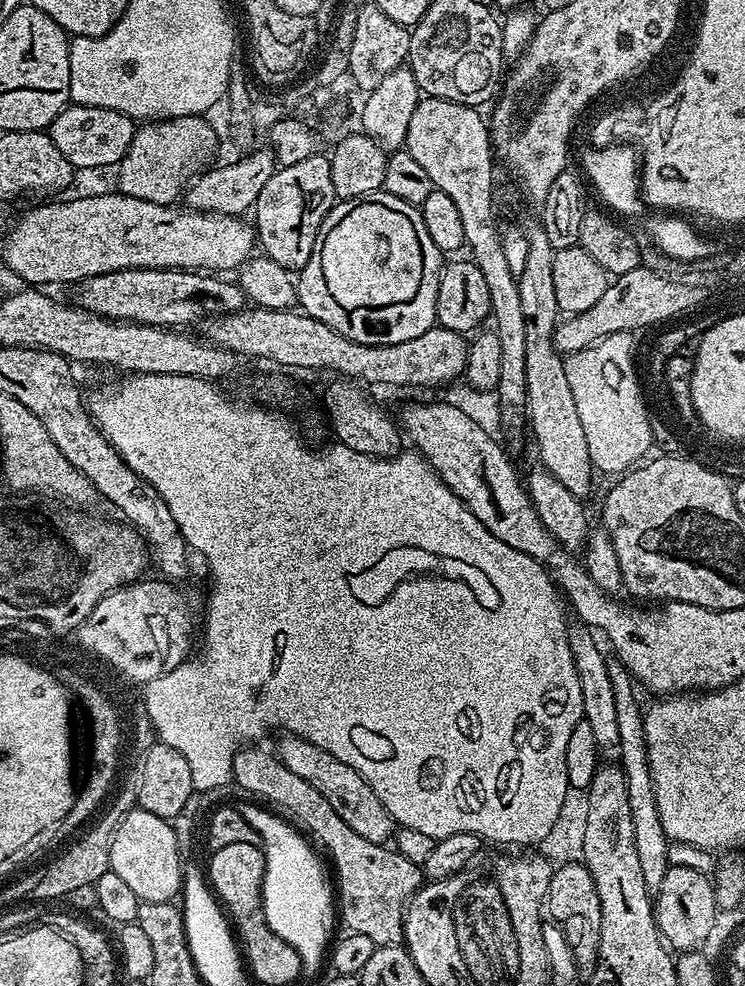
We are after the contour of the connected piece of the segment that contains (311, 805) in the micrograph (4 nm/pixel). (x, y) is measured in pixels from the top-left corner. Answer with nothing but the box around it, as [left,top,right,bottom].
[232,746,422,946]

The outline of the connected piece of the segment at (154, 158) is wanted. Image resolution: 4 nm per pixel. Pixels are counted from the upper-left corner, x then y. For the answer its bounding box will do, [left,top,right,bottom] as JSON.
[117,116,218,203]

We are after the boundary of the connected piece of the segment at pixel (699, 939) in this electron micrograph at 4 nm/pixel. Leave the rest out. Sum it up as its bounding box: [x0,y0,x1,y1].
[654,866,718,953]

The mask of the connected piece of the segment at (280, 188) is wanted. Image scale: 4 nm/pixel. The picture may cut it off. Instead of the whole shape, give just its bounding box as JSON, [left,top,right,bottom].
[254,154,337,270]

